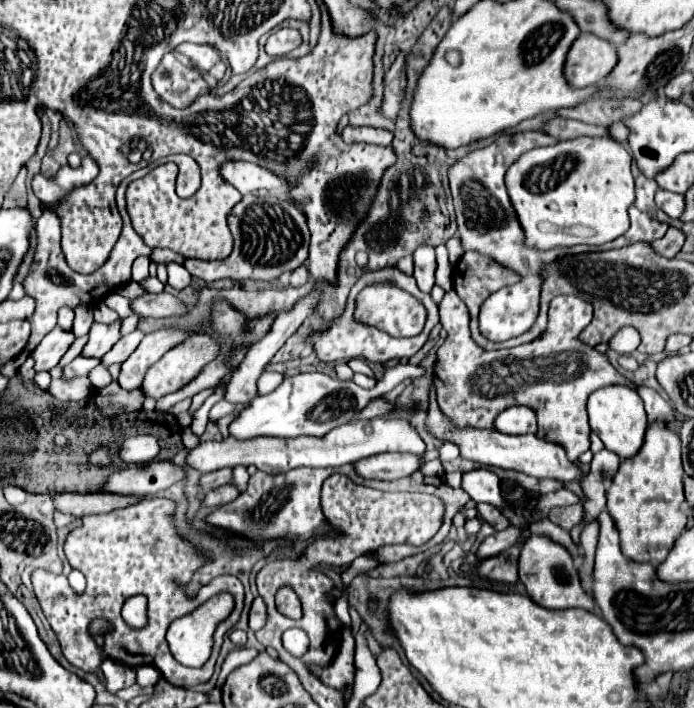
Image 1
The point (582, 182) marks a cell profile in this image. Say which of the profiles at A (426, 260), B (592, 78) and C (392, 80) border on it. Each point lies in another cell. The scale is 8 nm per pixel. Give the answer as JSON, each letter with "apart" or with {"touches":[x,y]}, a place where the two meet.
{"A":"apart","B":"apart","C":"apart"}

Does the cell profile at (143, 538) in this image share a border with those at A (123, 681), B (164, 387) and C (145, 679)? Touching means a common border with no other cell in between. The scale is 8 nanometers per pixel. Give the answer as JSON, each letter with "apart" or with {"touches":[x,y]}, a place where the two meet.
{"A":{"touches":[103,659]},"B":"apart","C":{"touches":[153,666]}}

